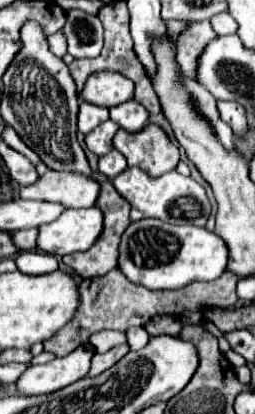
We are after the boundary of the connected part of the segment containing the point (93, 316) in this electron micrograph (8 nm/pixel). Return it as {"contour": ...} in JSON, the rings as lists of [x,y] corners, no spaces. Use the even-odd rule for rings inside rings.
{"contour":[[[118,268],[108,272],[102,278],[84,278],[80,284],[80,310],[76,312],[76,318],[68,322],[62,330],[54,334],[48,342],[44,342],[44,350],[52,352],[56,356],[66,356],[72,350],[76,350],[80,344],[86,344],[88,338],[94,332],[100,330],[120,330],[126,332],[130,326],[144,326],[154,316],[182,316],[182,312],[196,310],[202,312],[204,308],[234,308],[238,304],[236,296],[236,282],[234,274],[228,274],[228,270],[212,280],[212,282],[192,282],[180,290],[148,290],[144,286],[138,286],[130,282]]]}

